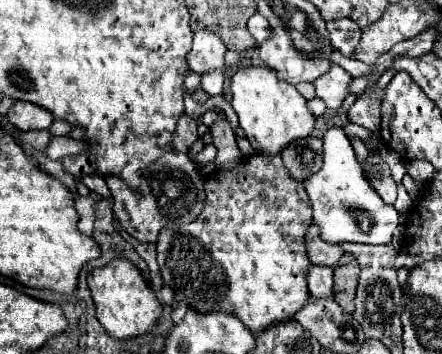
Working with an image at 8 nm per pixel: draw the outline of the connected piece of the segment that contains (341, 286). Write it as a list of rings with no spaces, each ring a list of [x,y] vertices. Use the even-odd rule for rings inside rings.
[[[352,260],[350,264],[338,266],[334,270],[334,300],[348,314],[354,312],[354,296],[356,296],[356,286],[358,286],[358,274],[360,274],[360,266],[356,260]]]

